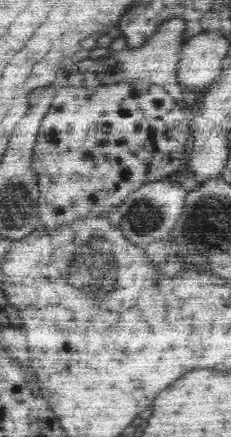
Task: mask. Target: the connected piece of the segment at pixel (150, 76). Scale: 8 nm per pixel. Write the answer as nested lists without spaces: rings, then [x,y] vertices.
[[[178,16],[171,18],[171,20],[163,22],[145,44],[141,44],[137,48],[110,52],[108,55],[94,60],[89,69],[103,84],[117,84],[117,82],[129,82],[129,80],[139,80],[139,78],[159,86],[175,84],[178,82],[177,70],[182,54],[182,36],[185,32],[185,23]]]

